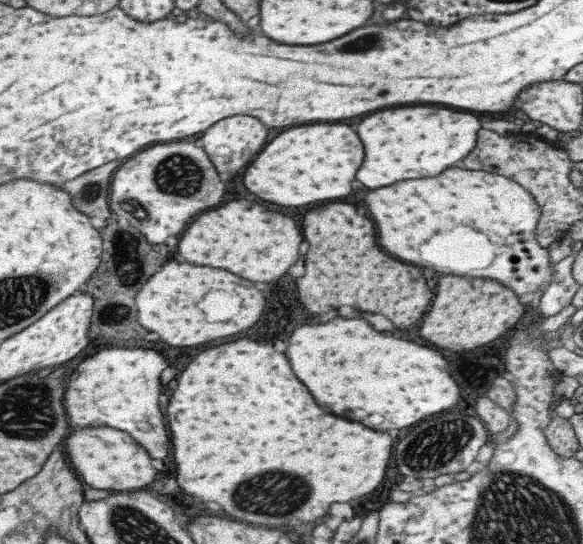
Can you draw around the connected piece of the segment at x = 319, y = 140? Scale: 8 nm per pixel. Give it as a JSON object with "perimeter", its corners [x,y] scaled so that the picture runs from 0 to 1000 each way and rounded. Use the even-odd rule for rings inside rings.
{"perimeter":[[[520,230],[465,256],[424,307],[417,336],[434,358],[485,381],[516,381],[540,369],[592,362],[619,303],[623,270],[595,230]]]}

